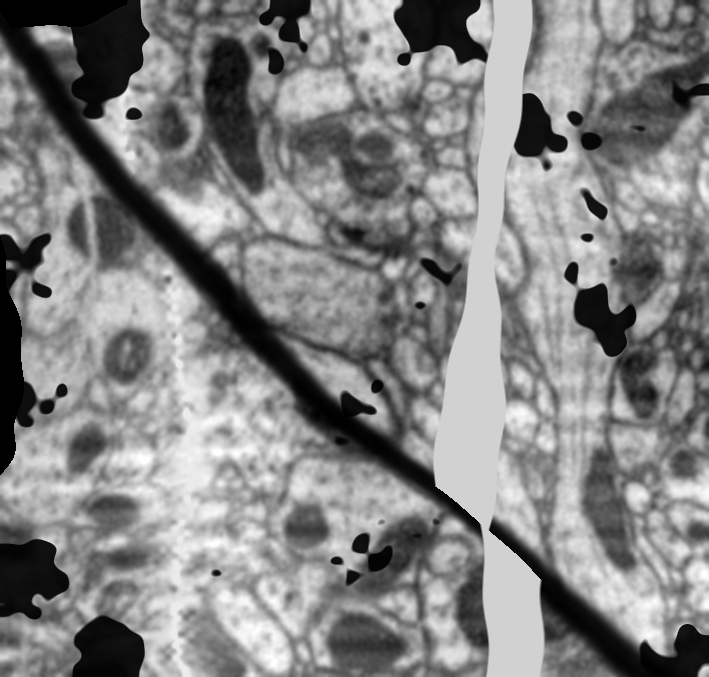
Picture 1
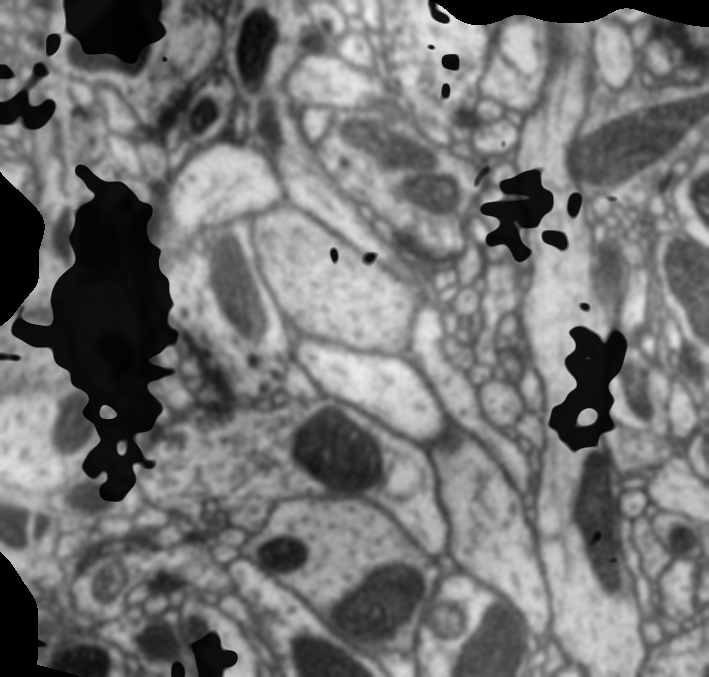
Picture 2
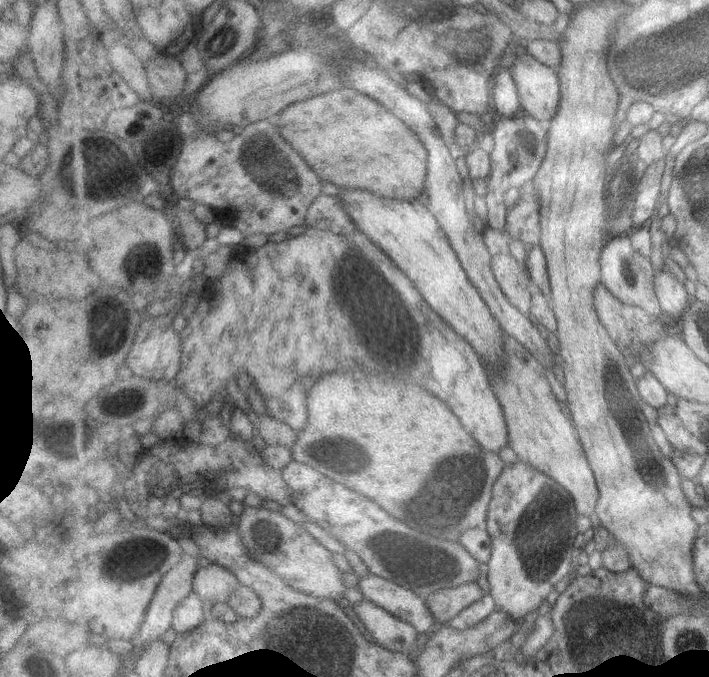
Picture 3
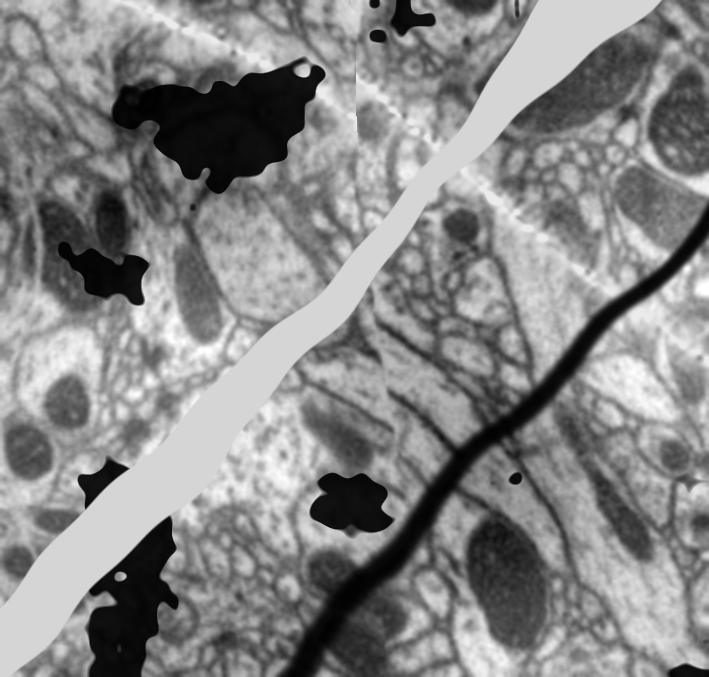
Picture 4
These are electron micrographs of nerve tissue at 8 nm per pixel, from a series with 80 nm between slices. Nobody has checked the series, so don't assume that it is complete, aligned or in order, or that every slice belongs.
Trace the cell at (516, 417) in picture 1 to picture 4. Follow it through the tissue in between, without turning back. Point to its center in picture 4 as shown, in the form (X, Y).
(469, 353)

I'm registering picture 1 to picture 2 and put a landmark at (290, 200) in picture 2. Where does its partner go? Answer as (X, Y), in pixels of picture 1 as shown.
(268, 227)

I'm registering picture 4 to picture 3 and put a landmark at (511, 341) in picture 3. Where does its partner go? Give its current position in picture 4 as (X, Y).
(472, 404)

